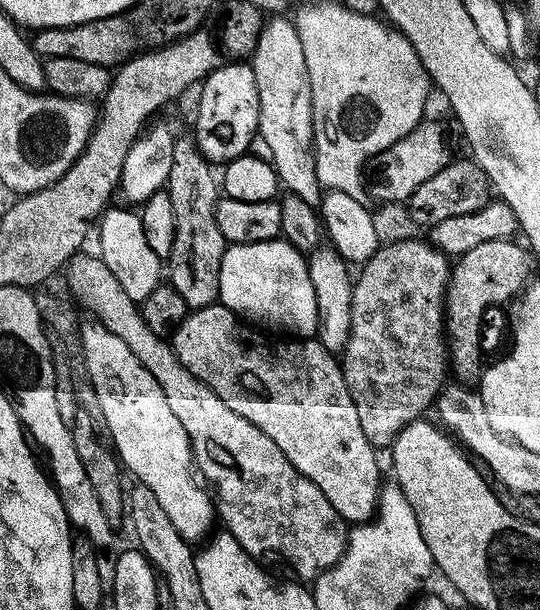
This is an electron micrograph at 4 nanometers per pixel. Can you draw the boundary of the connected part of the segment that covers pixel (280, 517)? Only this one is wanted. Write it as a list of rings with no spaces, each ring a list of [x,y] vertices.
[[[88,253],[77,254],[66,267],[71,297],[81,307],[84,305],[95,321],[114,332],[138,356],[142,368],[158,380],[174,416],[186,428],[195,469],[218,499],[219,521],[228,520],[223,527],[232,526],[248,551],[271,547],[281,553],[293,573],[304,582],[315,581],[319,574],[331,570],[348,547],[349,523],[334,512],[334,504],[322,496],[315,484],[310,484],[302,472],[292,467],[290,460],[282,456],[282,448],[262,428],[254,428],[246,416],[230,412],[206,383],[199,382],[177,360],[171,345],[146,328],[138,303],[126,296],[122,284],[118,284],[118,276],[106,268],[103,258]]]

